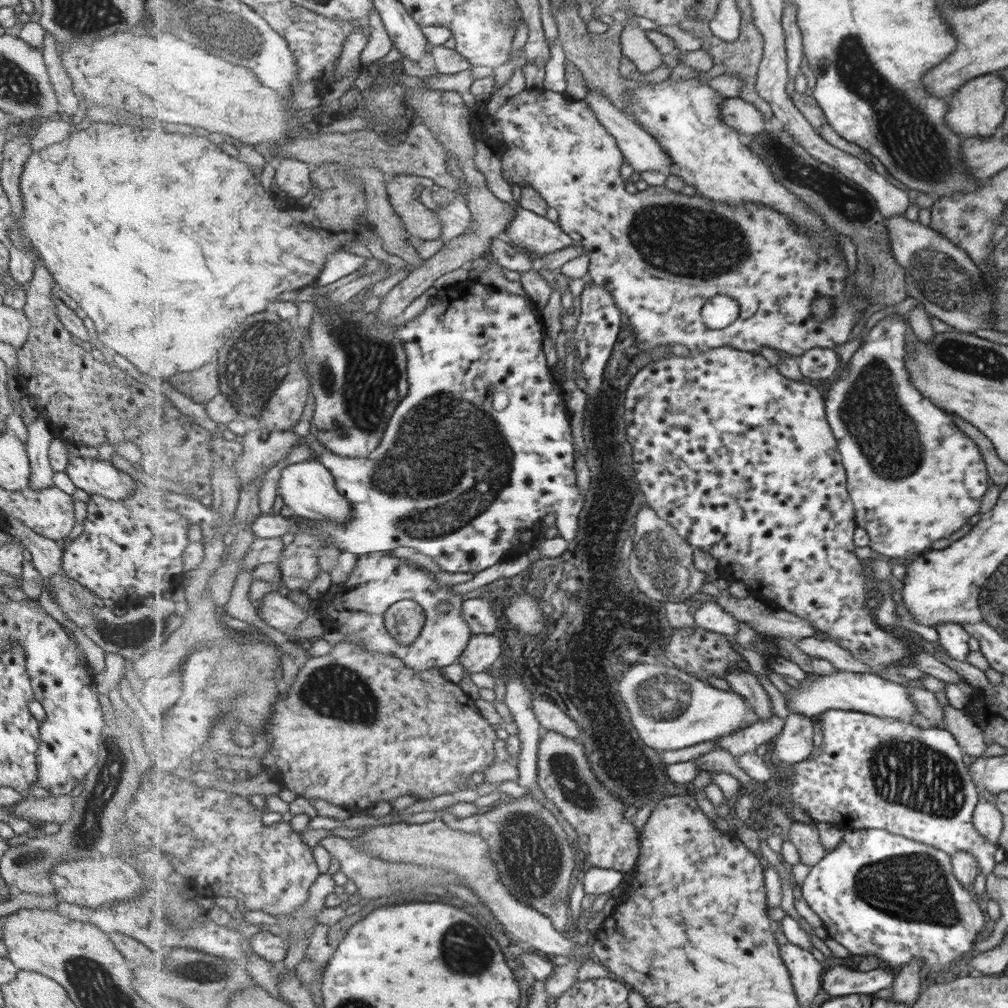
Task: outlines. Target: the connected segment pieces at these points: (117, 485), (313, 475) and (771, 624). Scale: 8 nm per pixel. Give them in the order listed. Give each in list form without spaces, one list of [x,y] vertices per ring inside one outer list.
[[[70,456],[64,469],[65,474],[76,488],[80,488],[88,495],[104,495],[109,500],[126,498],[128,488],[136,491],[138,480],[129,479],[108,461],[99,458],[82,458]]]
[[[319,459],[287,465],[280,474],[277,492],[297,518],[317,521],[331,519],[341,524],[348,523],[352,519],[352,502],[340,493],[332,470]]]
[[[721,594],[715,596],[715,602],[739,622],[752,624],[761,634],[796,641],[817,632],[808,620],[783,608],[769,608],[763,600],[755,599],[751,594],[743,599]]]

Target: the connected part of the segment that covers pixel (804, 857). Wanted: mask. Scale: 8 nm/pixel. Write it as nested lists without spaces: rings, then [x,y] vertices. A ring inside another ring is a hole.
[[[793,823],[788,837],[798,850],[800,862],[810,867],[815,866],[828,852],[819,842],[817,829],[807,824]]]

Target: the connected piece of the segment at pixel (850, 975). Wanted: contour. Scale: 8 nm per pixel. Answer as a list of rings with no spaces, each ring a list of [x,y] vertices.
[[[861,956],[857,970],[844,965],[834,965],[825,971],[825,980],[821,988],[830,997],[848,994],[873,995],[881,988],[891,987],[898,968],[887,968],[887,964],[878,958]]]

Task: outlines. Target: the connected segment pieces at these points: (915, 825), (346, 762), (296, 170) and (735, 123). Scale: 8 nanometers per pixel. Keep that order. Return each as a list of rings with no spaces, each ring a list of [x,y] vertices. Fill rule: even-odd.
[[[827,709],[819,714],[821,720],[822,744],[821,753],[816,758],[805,760],[803,763],[795,763],[785,770],[785,796],[791,804],[802,808],[817,823],[834,823],[837,829],[855,831],[858,829],[880,829],[888,831],[889,834],[900,835],[915,842],[935,847],[942,850],[951,858],[953,853],[958,850],[968,852],[974,859],[978,872],[983,876],[988,876],[992,872],[995,862],[993,861],[993,852],[998,848],[997,844],[989,843],[977,834],[976,828],[972,824],[972,813],[975,812],[978,799],[978,790],[973,785],[973,779],[969,777],[969,770],[965,767],[962,760],[963,751],[953,739],[953,736],[945,729],[938,729],[935,726],[921,727],[911,725],[910,722],[898,721],[893,718],[881,718],[879,716],[843,709]]]
[[[350,641],[337,643],[326,655],[308,658],[303,668],[297,673],[294,682],[290,685],[287,697],[283,699],[279,697],[278,702],[274,705],[274,710],[268,716],[268,724],[265,729],[267,731],[266,736],[271,742],[271,748],[269,753],[264,754],[262,764],[265,764],[268,767],[267,769],[274,772],[273,777],[275,780],[289,788],[295,795],[304,797],[307,800],[311,798],[323,799],[331,805],[342,808],[347,809],[349,806],[353,806],[353,808],[365,810],[372,809],[376,802],[391,803],[399,796],[425,800],[452,794],[457,792],[457,785],[461,784],[463,779],[470,780],[470,787],[473,787],[475,778],[481,777],[489,766],[493,766],[493,762],[495,762],[495,748],[493,746],[495,746],[495,740],[498,740],[493,725],[481,716],[479,708],[475,706],[475,700],[465,694],[458,685],[445,680],[441,676],[439,668],[423,671],[413,670],[393,653],[371,654],[359,644],[356,645]]]
[[[281,159],[273,178],[289,197],[303,198],[311,188],[313,167],[302,160]]]
[[[729,97],[722,102],[722,120],[740,134],[753,136],[766,131],[767,120],[754,103],[741,97]]]

